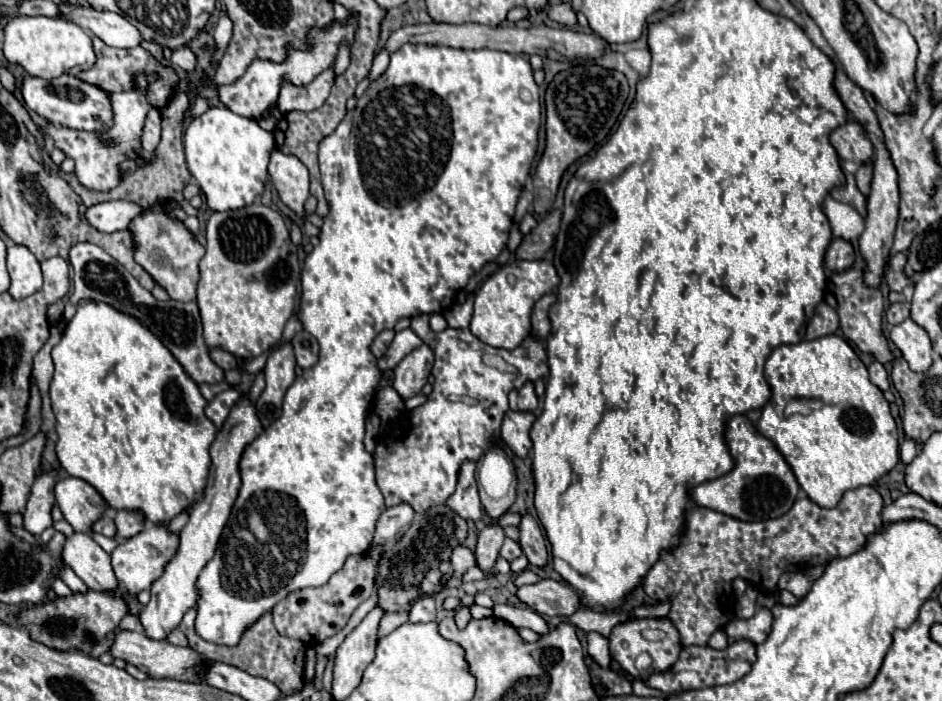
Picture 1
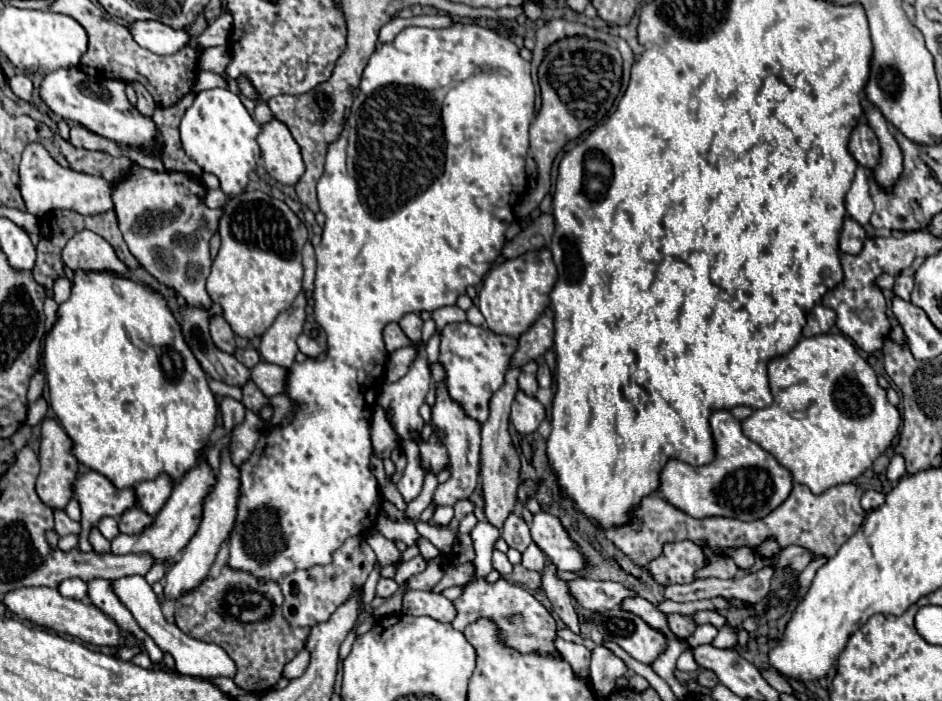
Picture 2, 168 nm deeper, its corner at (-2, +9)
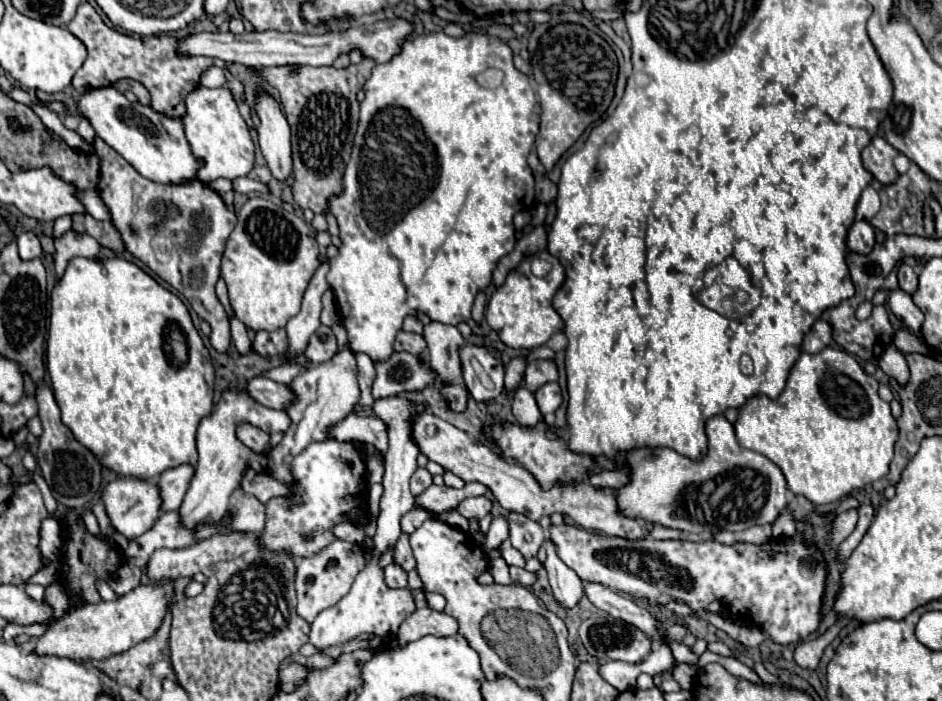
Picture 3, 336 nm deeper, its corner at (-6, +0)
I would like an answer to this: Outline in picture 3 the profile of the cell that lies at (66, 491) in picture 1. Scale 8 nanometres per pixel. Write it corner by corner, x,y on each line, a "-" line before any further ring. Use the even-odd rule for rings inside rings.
122,477
116,479
112,483
106,485
104,493
102,493
102,501
106,505
108,517
112,521
112,525
116,527
118,533
122,533
126,539
136,539
140,537
144,531
152,529
152,525
156,523
156,517
160,517
160,491
158,485
154,481
146,481
146,479
136,479
136,477

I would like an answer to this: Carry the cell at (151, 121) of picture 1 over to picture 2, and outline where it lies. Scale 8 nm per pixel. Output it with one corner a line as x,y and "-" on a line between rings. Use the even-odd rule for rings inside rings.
132,84
134,86
134,90
136,90
136,94
138,94
138,104
136,104
136,110
142,114
142,116
148,116
148,118
152,118
152,114
154,114
154,108
156,108
156,104
154,104
154,100
152,100
152,96
148,94
148,90
142,86
142,84

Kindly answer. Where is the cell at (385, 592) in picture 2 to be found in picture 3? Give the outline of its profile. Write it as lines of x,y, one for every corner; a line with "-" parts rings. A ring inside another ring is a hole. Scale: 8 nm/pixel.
394,561
390,565
386,565
384,573
386,573
386,585
388,587
406,587
408,585
406,583
406,571

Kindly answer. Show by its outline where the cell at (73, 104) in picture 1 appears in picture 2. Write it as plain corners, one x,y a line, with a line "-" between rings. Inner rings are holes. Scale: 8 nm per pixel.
58,68
44,76
40,84
40,96
54,114
58,114
64,120
74,120
98,136
136,148
152,148
156,144
158,130
150,118
142,116
134,106
130,106
124,94
124,86
126,84
122,80
94,78
80,72
78,68

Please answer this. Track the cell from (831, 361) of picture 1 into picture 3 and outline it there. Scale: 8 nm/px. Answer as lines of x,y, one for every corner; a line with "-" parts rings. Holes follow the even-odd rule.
826,347
816,355
800,353
780,397
750,397
738,409
734,429
736,439
744,449
762,453
780,467
788,491
806,497
814,505
840,501
852,491
884,477
890,471
894,443
898,439
898,425
890,413
890,405
878,397
878,381
872,375
866,375
850,353
836,347

